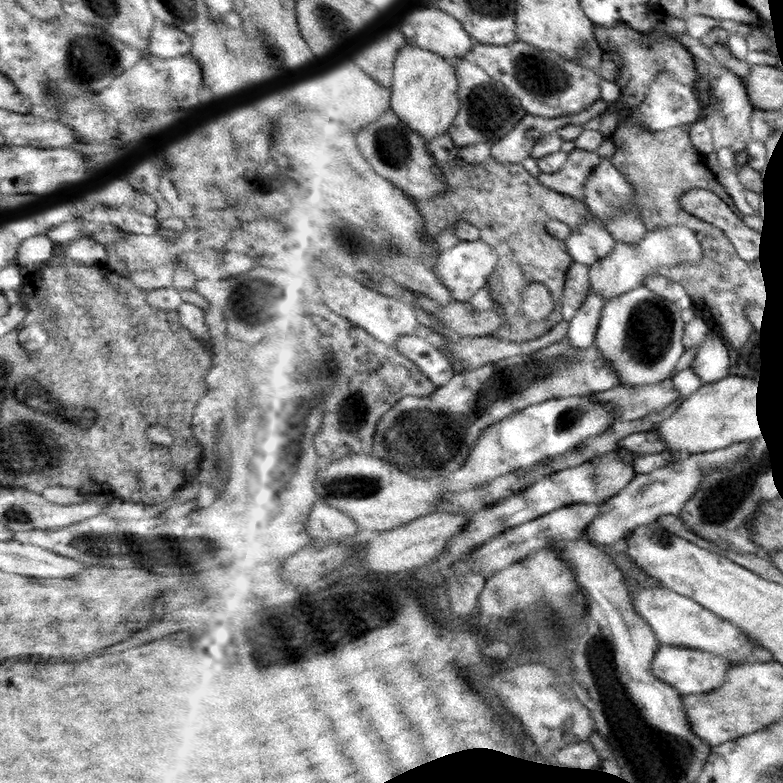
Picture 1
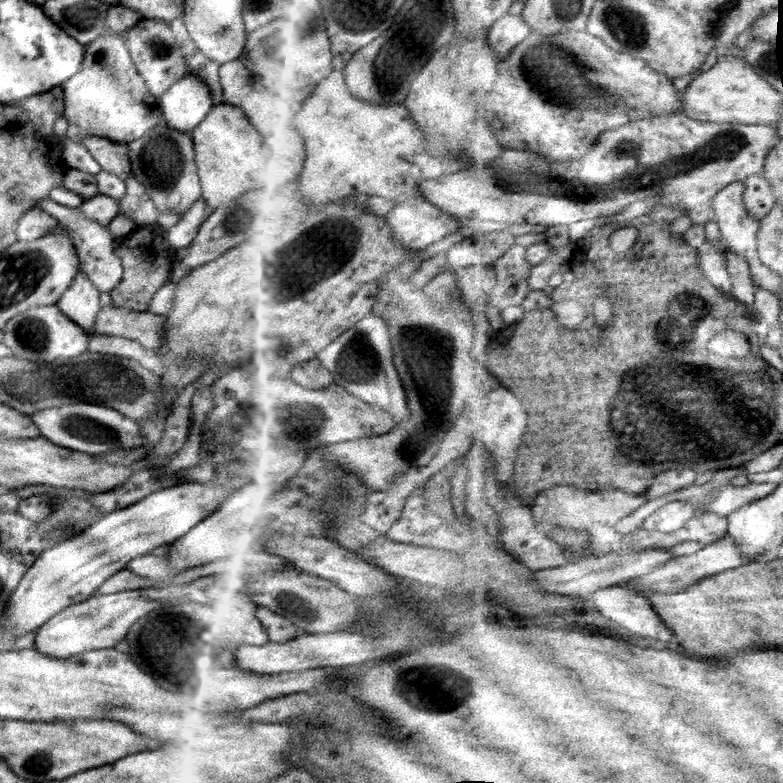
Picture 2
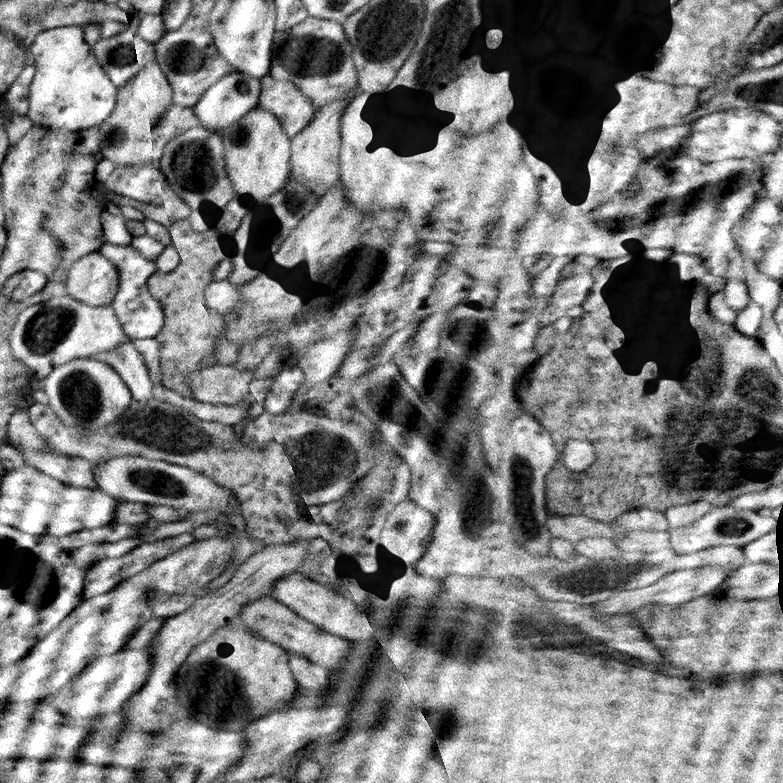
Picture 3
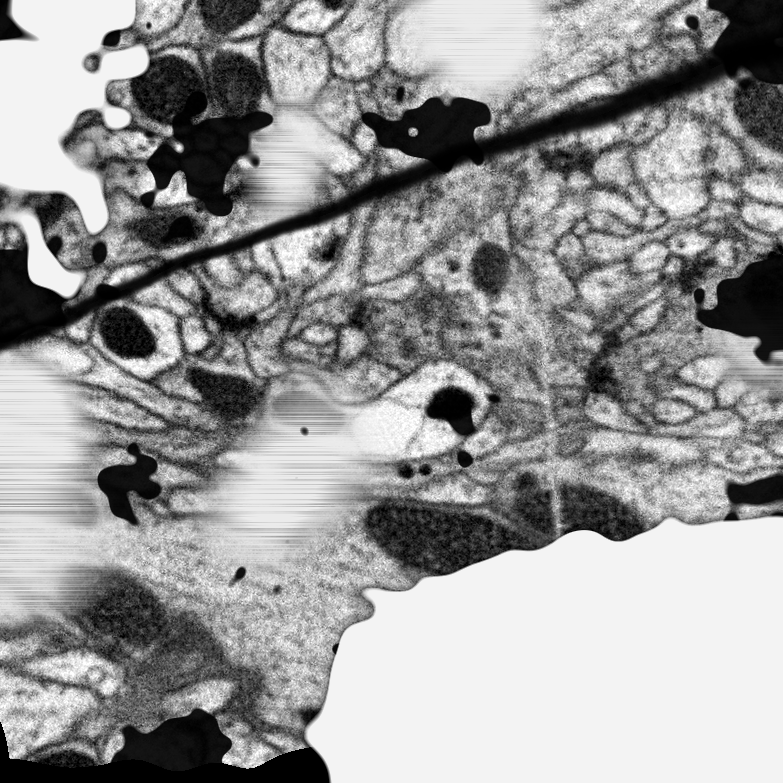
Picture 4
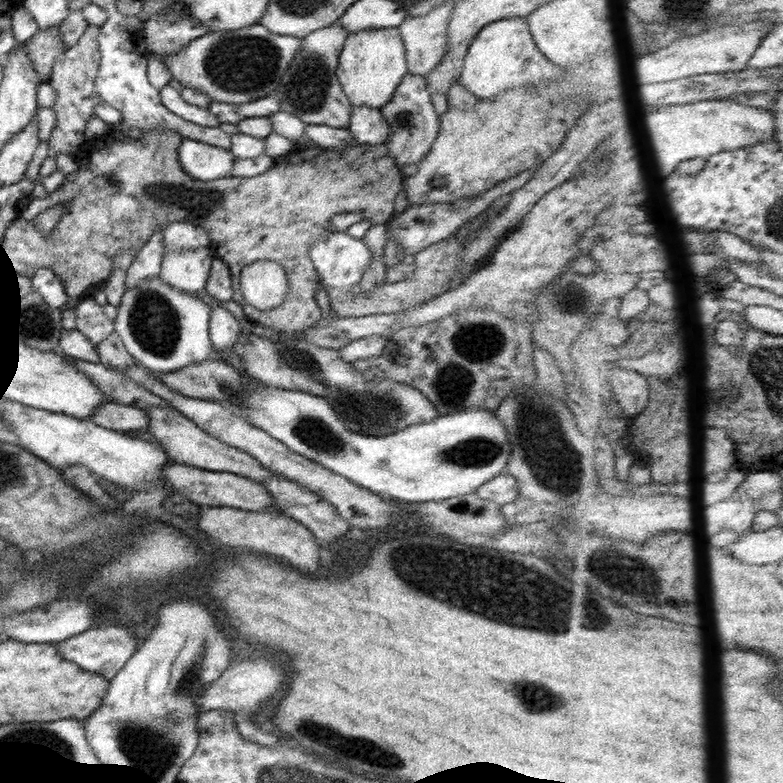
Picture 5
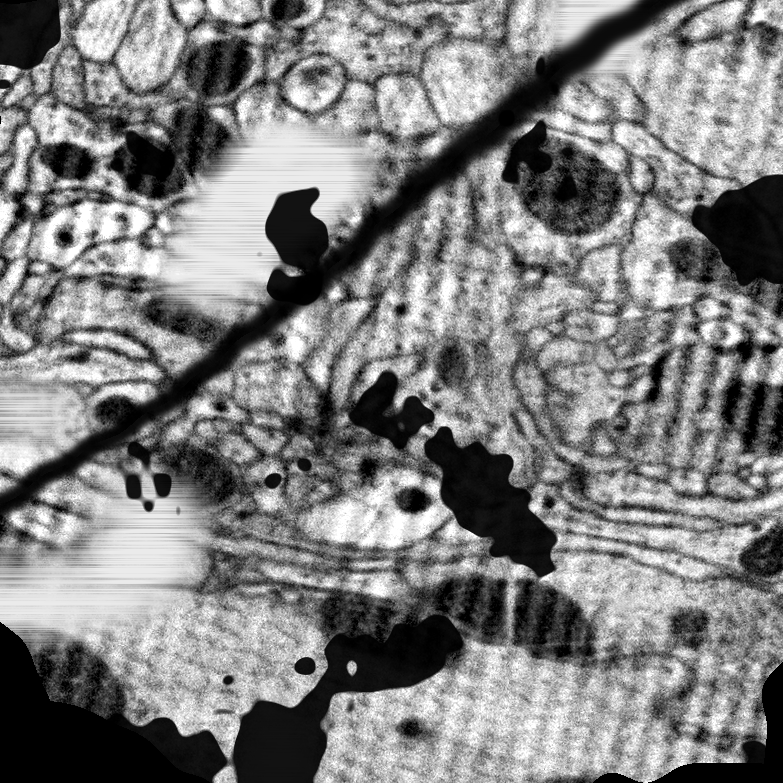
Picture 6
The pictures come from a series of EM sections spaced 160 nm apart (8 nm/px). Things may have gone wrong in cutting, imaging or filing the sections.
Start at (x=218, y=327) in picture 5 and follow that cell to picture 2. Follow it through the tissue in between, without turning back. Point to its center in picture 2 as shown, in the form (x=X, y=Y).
(x=80, y=304)

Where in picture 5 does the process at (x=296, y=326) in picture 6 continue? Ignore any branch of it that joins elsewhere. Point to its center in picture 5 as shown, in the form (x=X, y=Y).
(x=341, y=261)

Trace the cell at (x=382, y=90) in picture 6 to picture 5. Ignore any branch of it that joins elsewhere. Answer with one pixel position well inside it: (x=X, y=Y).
(x=501, y=56)

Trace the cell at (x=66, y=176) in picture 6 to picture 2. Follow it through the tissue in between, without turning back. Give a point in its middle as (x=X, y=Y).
(x=114, y=158)

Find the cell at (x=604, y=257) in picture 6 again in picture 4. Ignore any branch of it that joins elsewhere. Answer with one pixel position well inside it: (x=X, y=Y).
(x=616, y=169)

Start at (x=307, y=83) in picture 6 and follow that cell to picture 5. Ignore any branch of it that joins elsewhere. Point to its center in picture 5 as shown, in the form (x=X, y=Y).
(x=373, y=12)

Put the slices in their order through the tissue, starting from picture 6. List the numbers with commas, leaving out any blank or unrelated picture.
6, 4, 5, 1, 3, 2

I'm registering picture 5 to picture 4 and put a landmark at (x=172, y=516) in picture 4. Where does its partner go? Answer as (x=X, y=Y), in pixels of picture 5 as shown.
(x=184, y=523)

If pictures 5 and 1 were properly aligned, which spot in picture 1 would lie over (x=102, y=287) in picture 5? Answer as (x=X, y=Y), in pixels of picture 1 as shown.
(x=696, y=310)

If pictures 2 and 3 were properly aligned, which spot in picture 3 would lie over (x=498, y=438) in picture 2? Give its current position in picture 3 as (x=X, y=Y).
(x=525, y=469)

